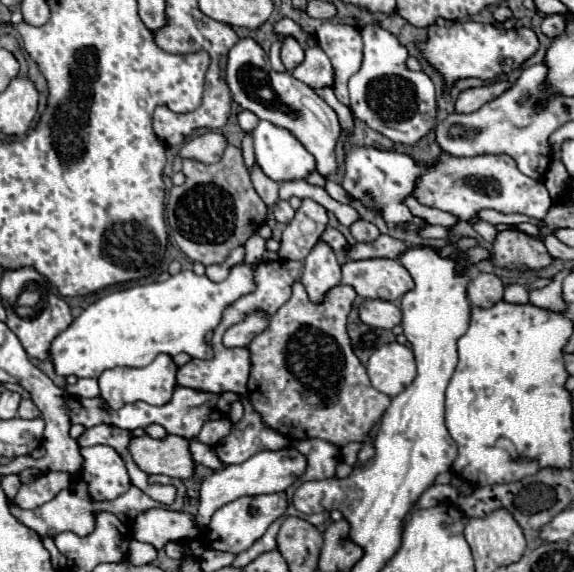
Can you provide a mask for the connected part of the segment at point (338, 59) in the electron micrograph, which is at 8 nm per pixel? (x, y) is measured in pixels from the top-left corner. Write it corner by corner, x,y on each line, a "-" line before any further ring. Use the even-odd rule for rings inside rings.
324,21
316,29
316,35
322,51
328,55
334,67
334,75
336,75
334,93
342,103
348,105
348,77
354,75
362,65
360,31
352,25

